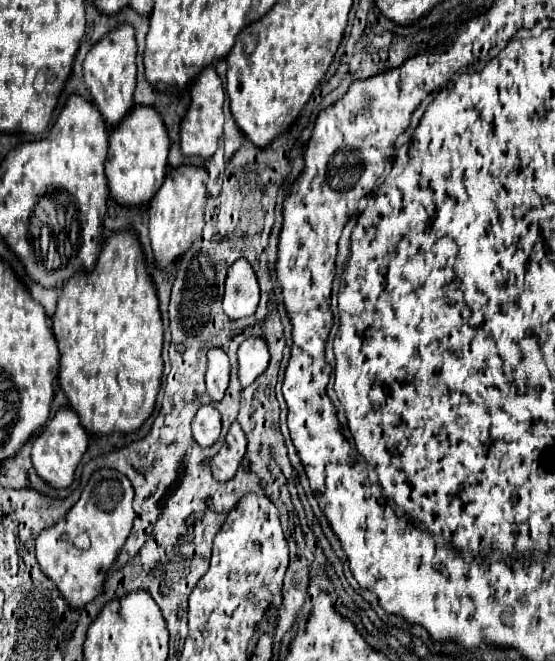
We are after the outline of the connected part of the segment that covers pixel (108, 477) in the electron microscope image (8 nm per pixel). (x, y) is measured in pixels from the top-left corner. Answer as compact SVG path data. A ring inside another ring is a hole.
M98 469L92 473L78 503L66 513L66 517L60 519L50 529L44 529L36 537L38 565L42 573L56 583L60 595L68 601L68 605L82 607L102 591L104 575L132 529L134 521L132 497L134 497L132 483L122 473L114 469ZM80 531L88 531L90 535L88 551L80 551L72 543L72 539Z

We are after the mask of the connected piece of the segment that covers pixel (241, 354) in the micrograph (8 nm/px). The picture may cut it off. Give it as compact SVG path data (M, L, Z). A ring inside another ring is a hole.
M248 337L238 347L238 381L242 389L252 385L258 375L262 375L268 367L270 353L266 349L266 341L260 337Z

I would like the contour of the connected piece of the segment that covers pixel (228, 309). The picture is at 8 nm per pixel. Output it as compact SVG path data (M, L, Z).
M238 259L230 269L226 277L226 289L224 289L224 313L228 319L242 319L254 315L260 299L258 281L254 275L254 269L246 259Z

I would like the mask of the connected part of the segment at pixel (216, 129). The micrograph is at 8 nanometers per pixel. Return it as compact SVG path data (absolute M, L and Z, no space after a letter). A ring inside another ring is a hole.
M206 67L190 85L190 105L180 123L180 149L184 151L184 155L200 155L206 159L214 155L222 139L222 125L224 125L222 107L224 107L222 81L212 67Z

